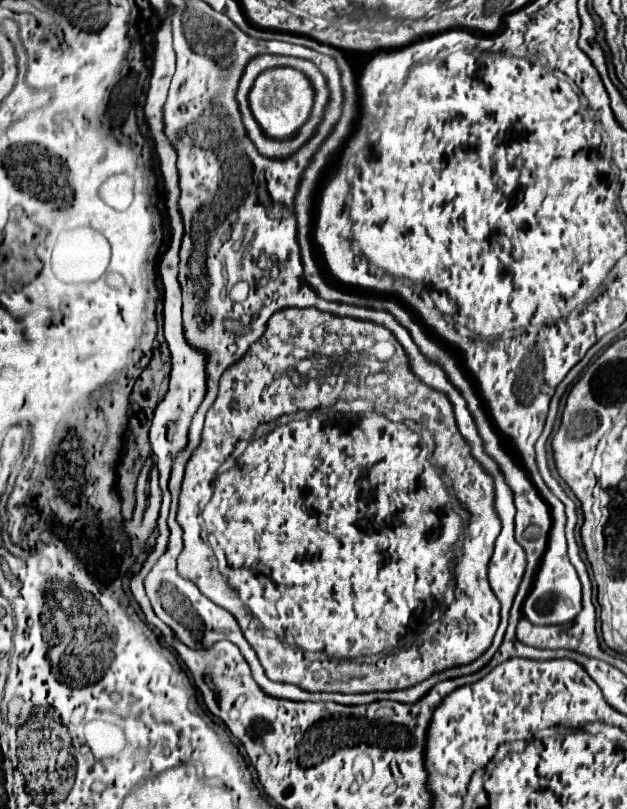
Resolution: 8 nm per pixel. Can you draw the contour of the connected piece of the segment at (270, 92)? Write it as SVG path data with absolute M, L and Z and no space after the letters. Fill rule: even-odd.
M274 68L262 72L252 86L252 112L260 128L272 138L290 138L310 114L314 90L304 74L292 68ZM284 88L284 90L280 90Z

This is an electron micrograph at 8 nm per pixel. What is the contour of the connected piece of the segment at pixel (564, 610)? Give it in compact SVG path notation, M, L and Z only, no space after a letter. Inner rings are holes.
M554 526L550 530L548 546L546 552L540 560L540 566L534 576L534 584L522 604L524 616L532 624L566 624L574 620L574 616L580 612L580 580L566 556L566 538L564 538L564 528Z

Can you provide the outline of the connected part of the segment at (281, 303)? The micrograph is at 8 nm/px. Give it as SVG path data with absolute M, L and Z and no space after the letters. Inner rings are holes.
M232 20L222 24L222 36L186 36L186 28L178 28L178 36L174 36L173 30L173 48L176 71L164 104L164 120L166 136L170 136L178 148L182 188L180 212L184 218L184 240L178 280L184 298L186 338L200 348L210 348L210 388L194 416L190 448L186 448L186 452L194 452L200 446L206 412L216 400L224 370L238 362L248 348L262 338L268 320L276 312L284 308L314 308L314 300L318 300L318 296L302 284L302 262L292 210L294 188L298 186L302 168L306 168L306 152L300 148L288 158L262 156L248 138L236 102L244 68L256 56L280 54L316 64L318 52L280 40L246 36ZM250 250L274 250L282 258L282 272L272 280L272 286L258 288L258 270L248 268ZM240 280L250 284L250 292L244 302L234 302L230 292Z

